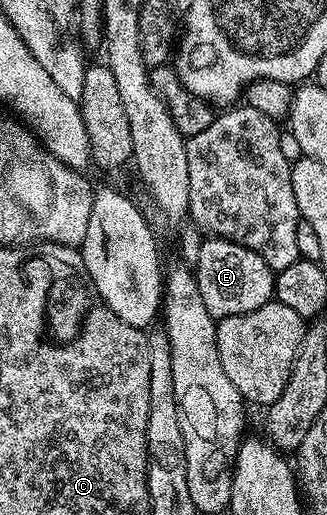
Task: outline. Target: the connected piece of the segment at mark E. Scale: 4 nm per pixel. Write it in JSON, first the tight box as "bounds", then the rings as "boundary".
{"bounds":[196,237,274,320],"boundary":[[[207,237],[196,269],[200,297],[215,320],[252,312],[274,298],[274,275],[263,258],[227,238]]]}

